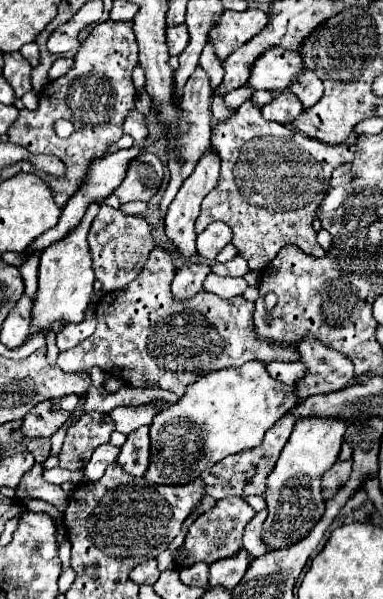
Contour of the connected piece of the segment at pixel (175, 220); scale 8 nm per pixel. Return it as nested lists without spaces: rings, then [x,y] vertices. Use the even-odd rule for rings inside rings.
[[[210,150],[196,166],[194,174],[182,184],[180,192],[176,194],[174,202],[170,204],[168,208],[168,214],[166,214],[166,238],[168,242],[172,244],[172,250],[184,258],[190,258],[196,254],[196,232],[194,232],[194,222],[198,218],[198,212],[200,212],[200,202],[202,198],[216,186],[218,182],[218,174],[220,174],[220,156],[216,150]]]

